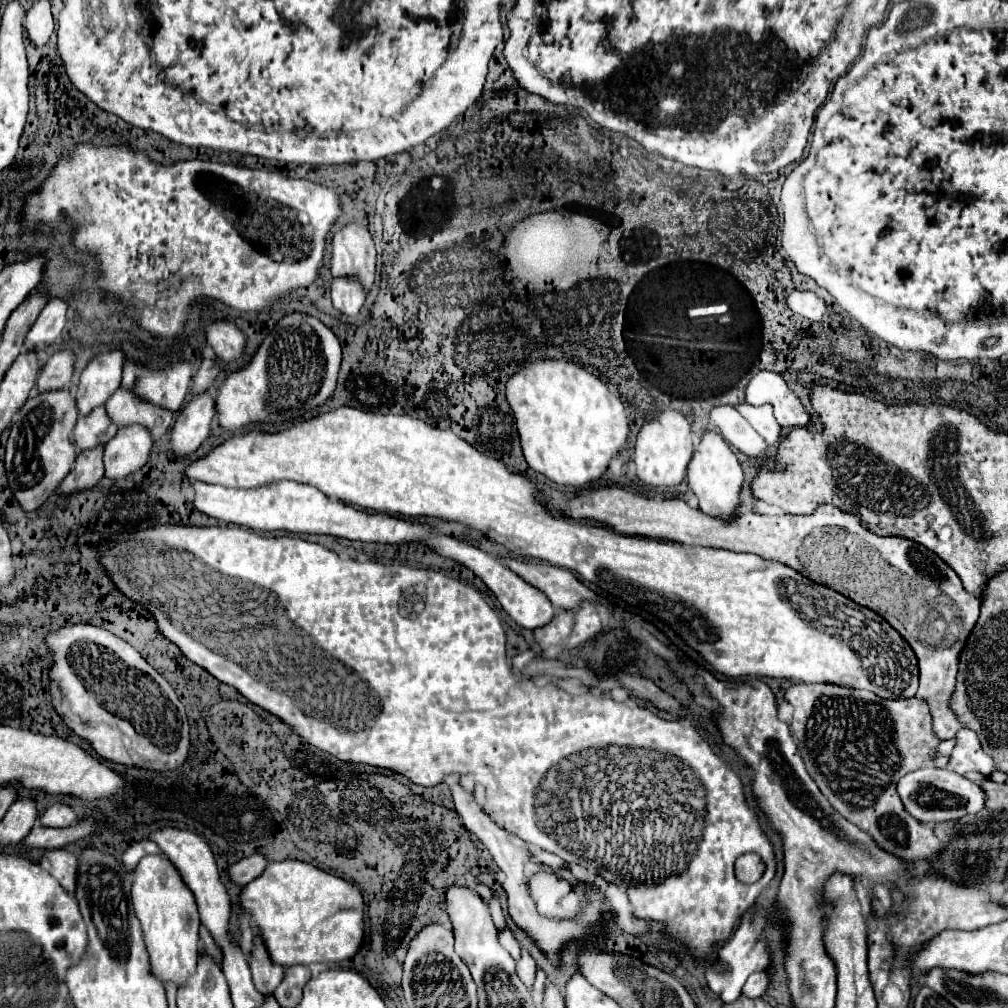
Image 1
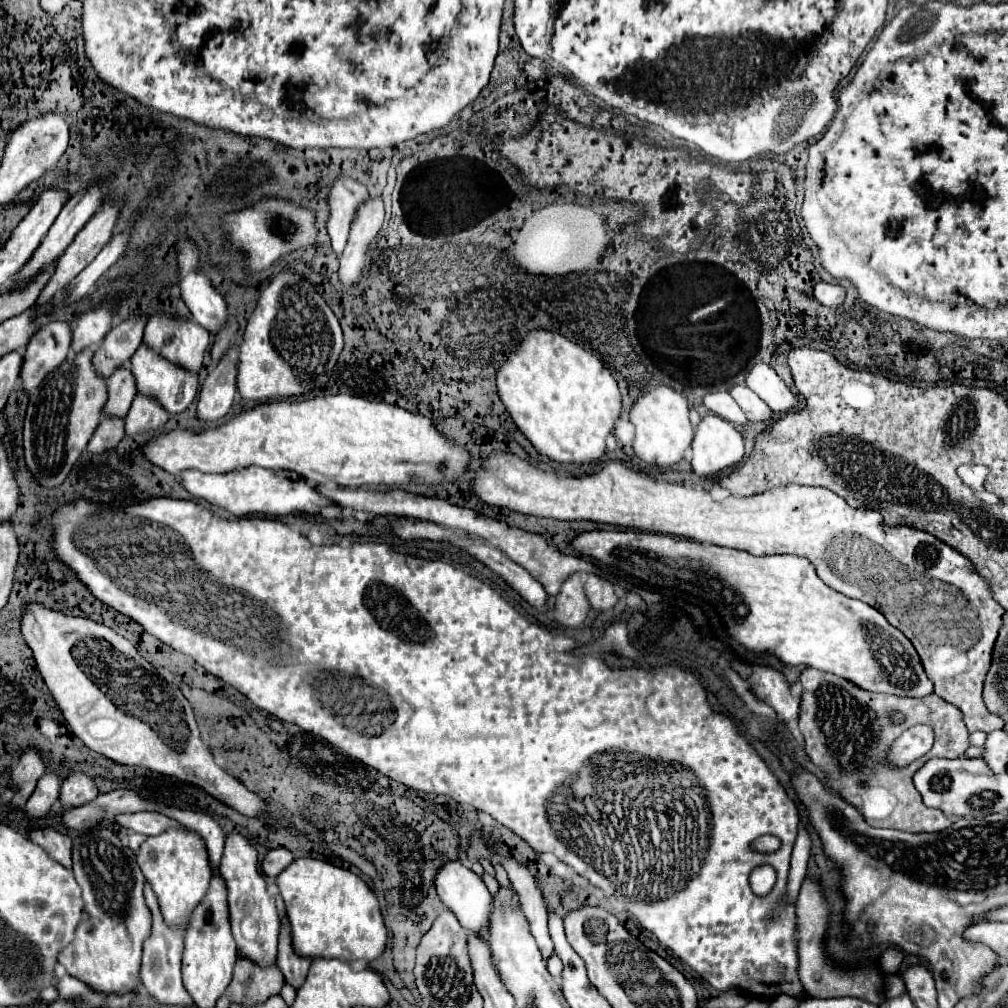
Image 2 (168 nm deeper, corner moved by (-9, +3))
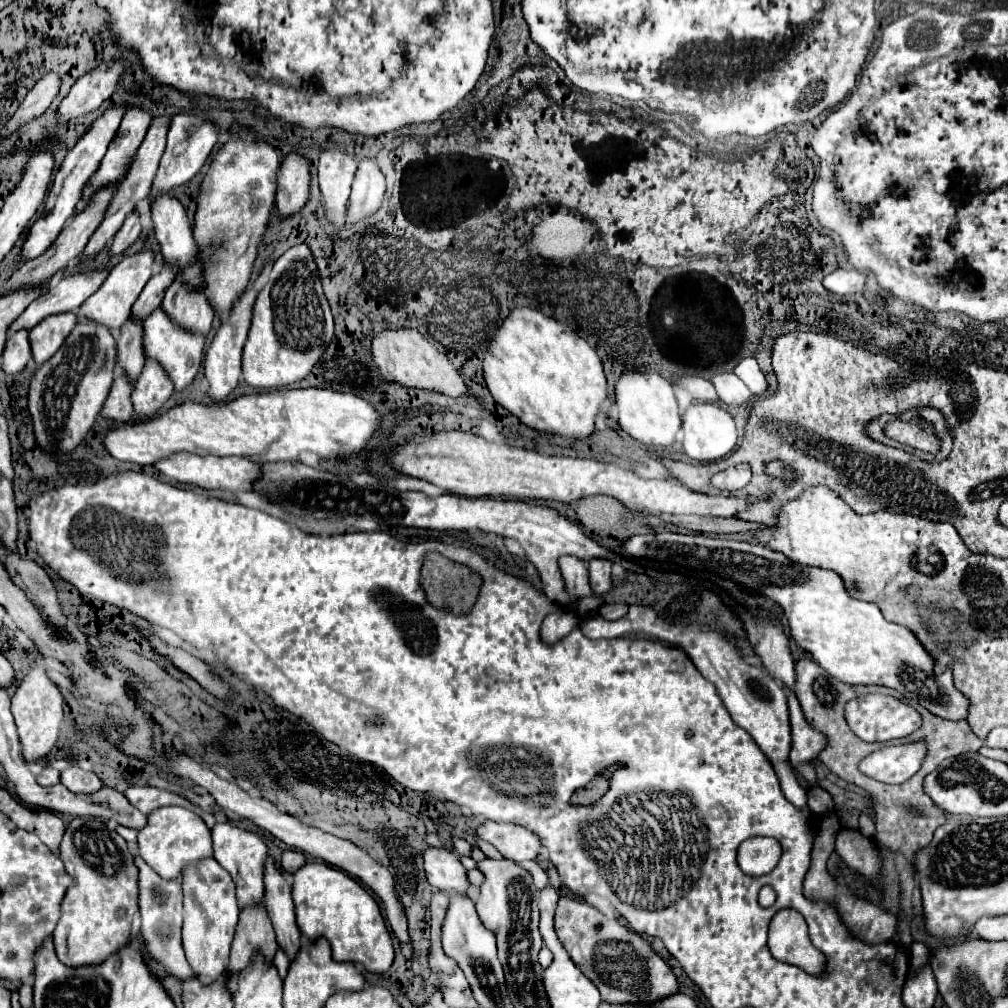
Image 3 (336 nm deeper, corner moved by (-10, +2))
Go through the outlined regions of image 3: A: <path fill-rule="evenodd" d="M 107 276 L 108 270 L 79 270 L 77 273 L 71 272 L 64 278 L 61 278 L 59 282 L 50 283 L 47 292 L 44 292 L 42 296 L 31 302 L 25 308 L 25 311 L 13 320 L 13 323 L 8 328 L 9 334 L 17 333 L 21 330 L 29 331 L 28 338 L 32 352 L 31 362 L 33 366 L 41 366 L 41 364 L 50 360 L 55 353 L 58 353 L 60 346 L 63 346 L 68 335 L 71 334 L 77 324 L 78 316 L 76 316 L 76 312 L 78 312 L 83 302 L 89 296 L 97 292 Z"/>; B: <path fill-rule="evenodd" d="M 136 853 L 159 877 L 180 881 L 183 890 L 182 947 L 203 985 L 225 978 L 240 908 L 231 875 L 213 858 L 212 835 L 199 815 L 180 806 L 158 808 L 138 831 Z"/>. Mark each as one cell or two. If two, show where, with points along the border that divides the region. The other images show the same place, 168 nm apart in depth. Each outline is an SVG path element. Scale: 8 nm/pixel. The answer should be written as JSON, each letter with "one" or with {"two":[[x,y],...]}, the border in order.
{"A":{"two":[[75,313],[73,311],[63,311],[47,315],[30,331]]},"B":{"two":[[212,858],[207,857],[190,863],[182,871],[181,881]]}}

